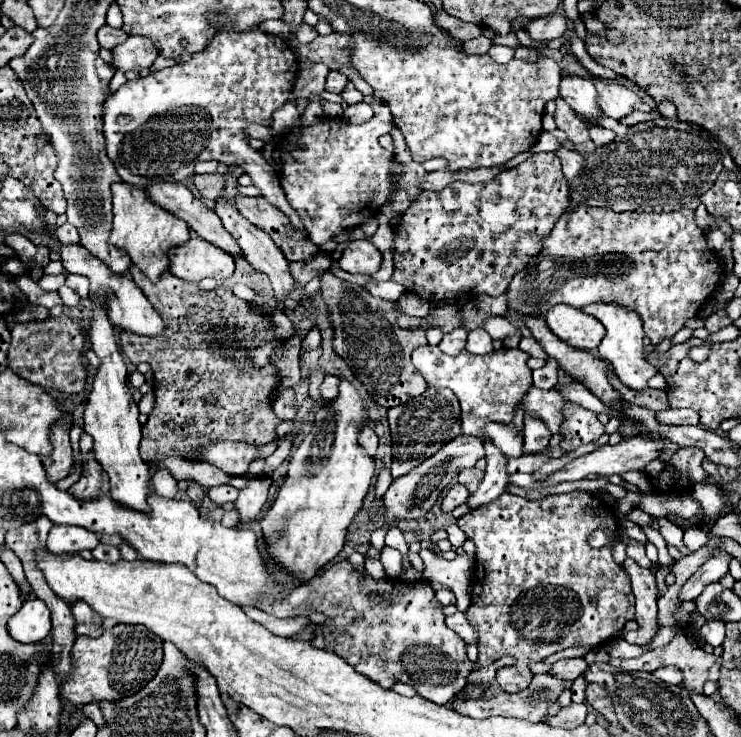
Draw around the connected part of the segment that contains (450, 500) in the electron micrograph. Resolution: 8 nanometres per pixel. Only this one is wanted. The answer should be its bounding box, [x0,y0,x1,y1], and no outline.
[442,483,470,511]

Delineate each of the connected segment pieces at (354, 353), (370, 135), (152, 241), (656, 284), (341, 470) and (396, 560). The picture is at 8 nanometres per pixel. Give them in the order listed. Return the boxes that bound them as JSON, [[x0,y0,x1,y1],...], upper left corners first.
[[320,269,428,407],[278,99,428,245],[110,183,190,283],[506,205,722,343],[262,379,374,583],[380,547,403,579]]

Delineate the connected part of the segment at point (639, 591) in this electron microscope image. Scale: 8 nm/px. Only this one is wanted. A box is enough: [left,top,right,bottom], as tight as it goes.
[624,557,659,645]

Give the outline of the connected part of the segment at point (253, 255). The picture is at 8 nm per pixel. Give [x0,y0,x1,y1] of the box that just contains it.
[214,165,294,305]

